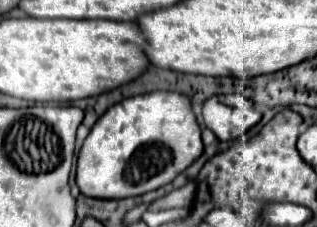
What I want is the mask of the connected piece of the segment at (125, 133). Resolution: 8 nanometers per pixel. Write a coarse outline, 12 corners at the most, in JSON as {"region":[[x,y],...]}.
{"region":[[191,102],[111,106],[77,160],[93,198],[141,196],[203,152]]}

